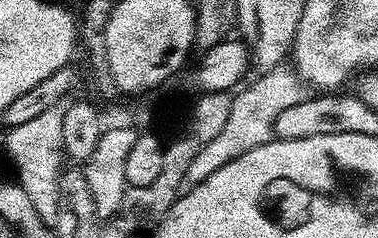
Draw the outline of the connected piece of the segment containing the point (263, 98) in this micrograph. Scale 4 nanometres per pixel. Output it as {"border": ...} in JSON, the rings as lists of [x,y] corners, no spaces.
{"border":[[[296,69],[268,70],[260,77],[258,82],[250,81],[233,98],[231,116],[223,127],[223,132],[219,132],[219,136],[215,136],[215,140],[211,140],[211,144],[207,144],[207,148],[203,148],[199,156],[195,156],[195,161],[191,163],[191,169],[185,177],[190,187],[203,184],[203,180],[215,176],[219,168],[227,168],[231,160],[239,160],[239,156],[247,156],[247,152],[255,152],[255,148],[263,148],[274,141],[277,138],[275,124],[279,124],[279,116],[283,116],[287,108],[295,108],[295,104],[303,104],[311,97],[310,87],[298,76]]]}

